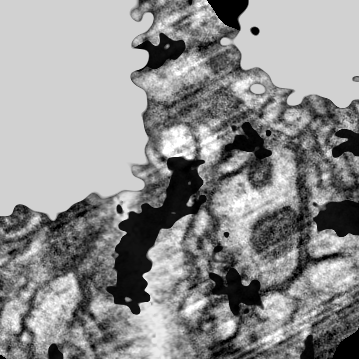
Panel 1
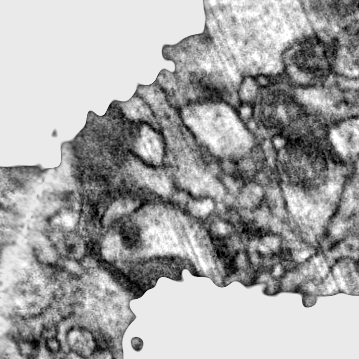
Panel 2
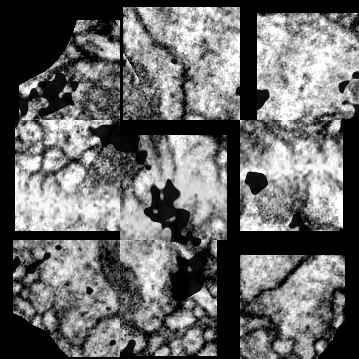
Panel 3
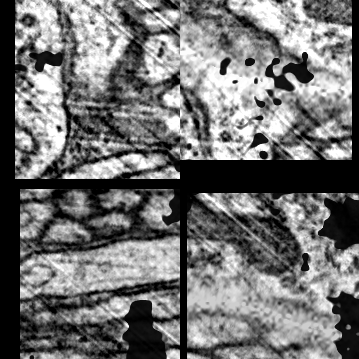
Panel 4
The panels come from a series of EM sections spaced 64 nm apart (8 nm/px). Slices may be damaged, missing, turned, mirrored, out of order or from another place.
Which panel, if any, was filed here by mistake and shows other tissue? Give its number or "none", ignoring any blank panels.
4

